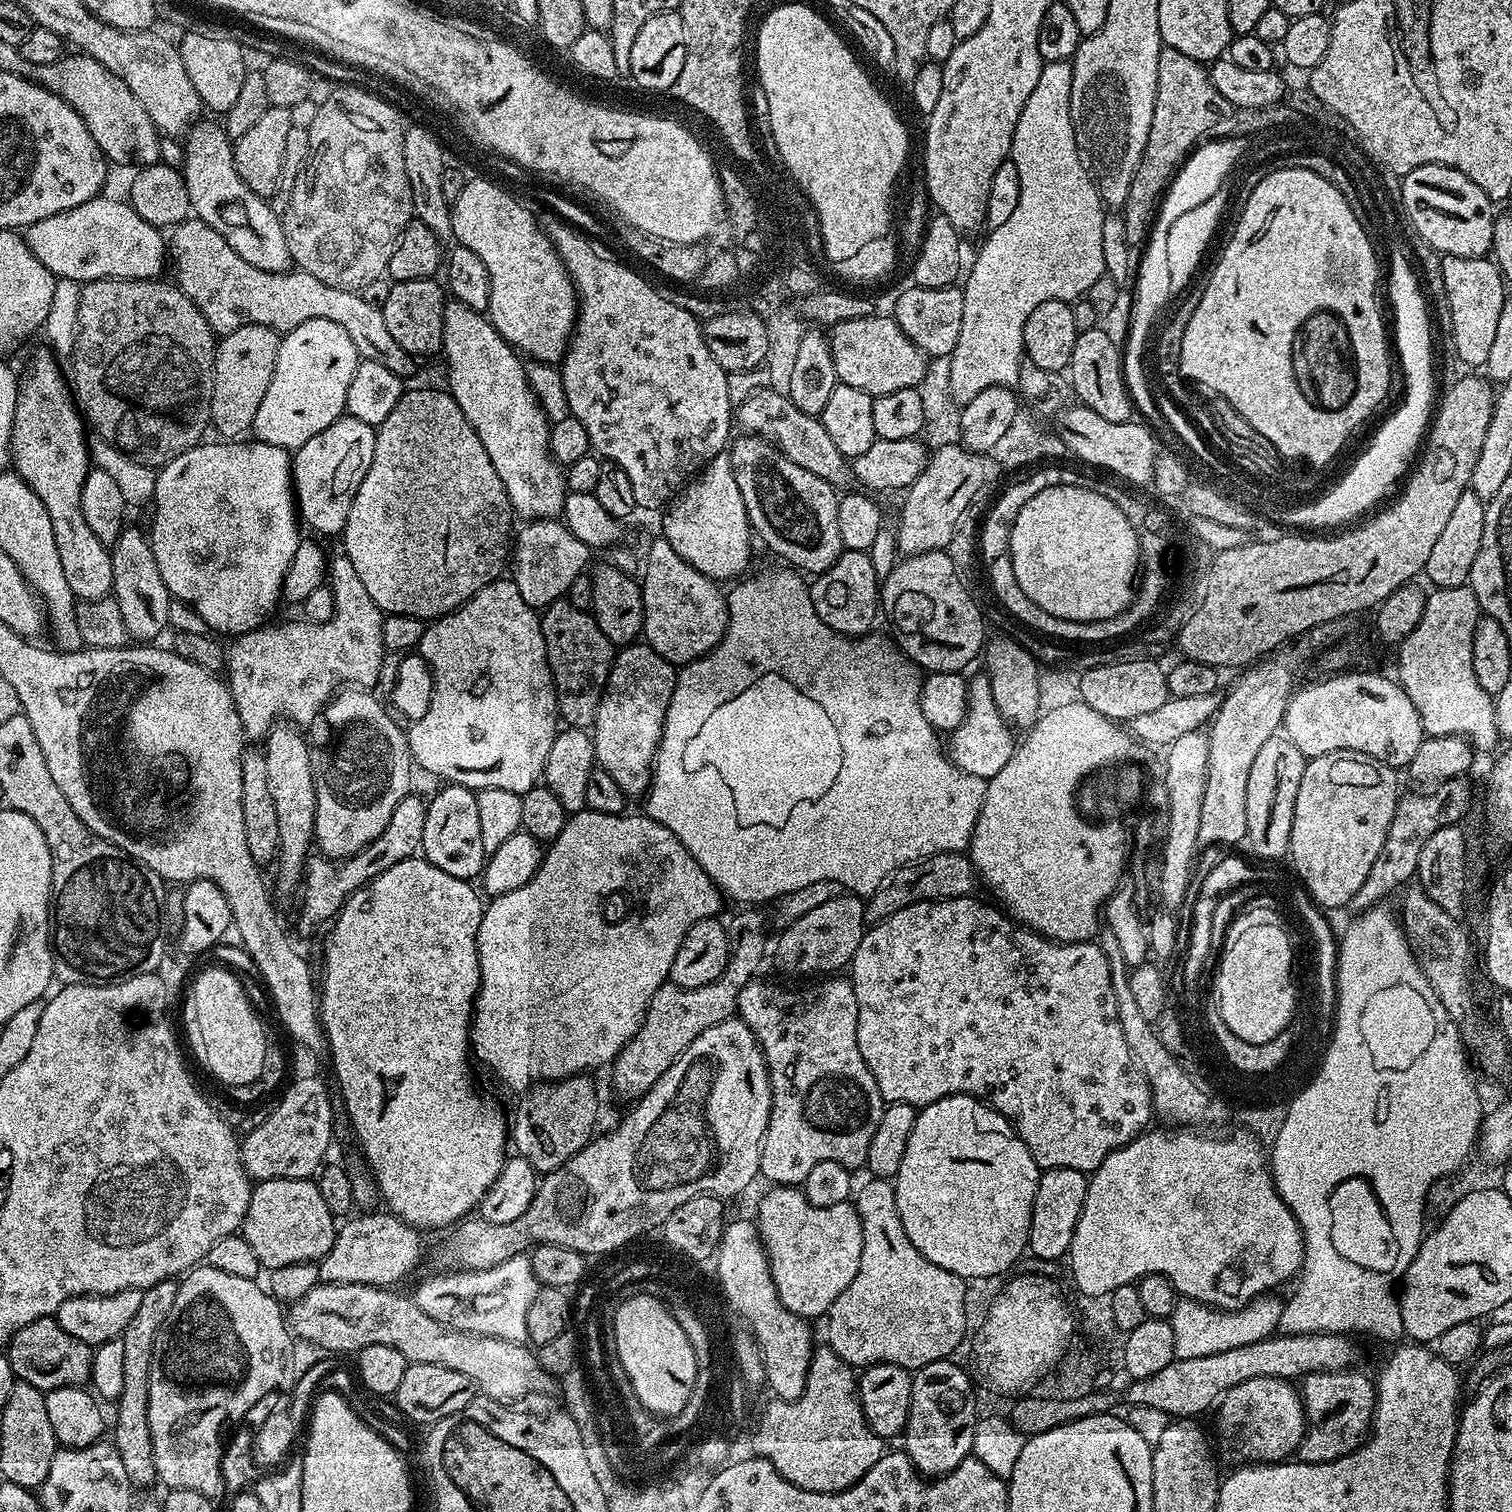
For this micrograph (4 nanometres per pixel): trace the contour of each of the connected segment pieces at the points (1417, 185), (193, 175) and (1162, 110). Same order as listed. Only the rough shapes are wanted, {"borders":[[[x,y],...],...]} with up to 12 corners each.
{"borders":[[[1441,164],[1402,178],[1412,228],[1444,256],[1487,257],[1494,202]],[[203,120],[183,141],[195,219],[250,266],[289,271],[281,213],[238,178]],[[1161,47],[1154,122],[1122,209],[1147,241],[1177,170],[1231,137],[1208,68]]]}

